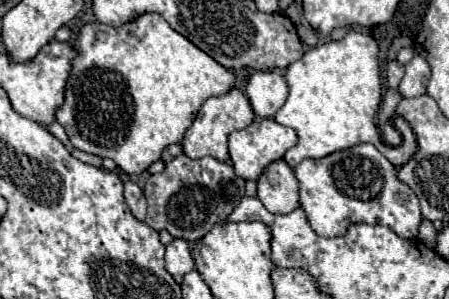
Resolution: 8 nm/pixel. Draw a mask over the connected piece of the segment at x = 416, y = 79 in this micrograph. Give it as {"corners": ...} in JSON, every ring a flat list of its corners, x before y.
{"corners":[[415,56,407,66,405,66,405,76,399,84,399,94,403,98,415,98,425,94,427,82,429,82,431,70,427,66,427,60,421,56]]}

